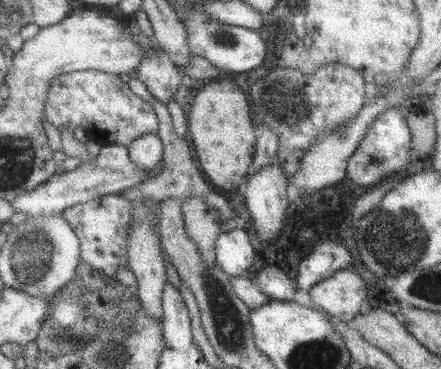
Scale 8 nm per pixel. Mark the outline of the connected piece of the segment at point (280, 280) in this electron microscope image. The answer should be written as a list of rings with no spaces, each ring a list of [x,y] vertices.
[[[274,265],[264,267],[260,269],[260,272],[252,273],[252,277],[270,300],[290,301],[294,299],[295,284],[282,269]]]

